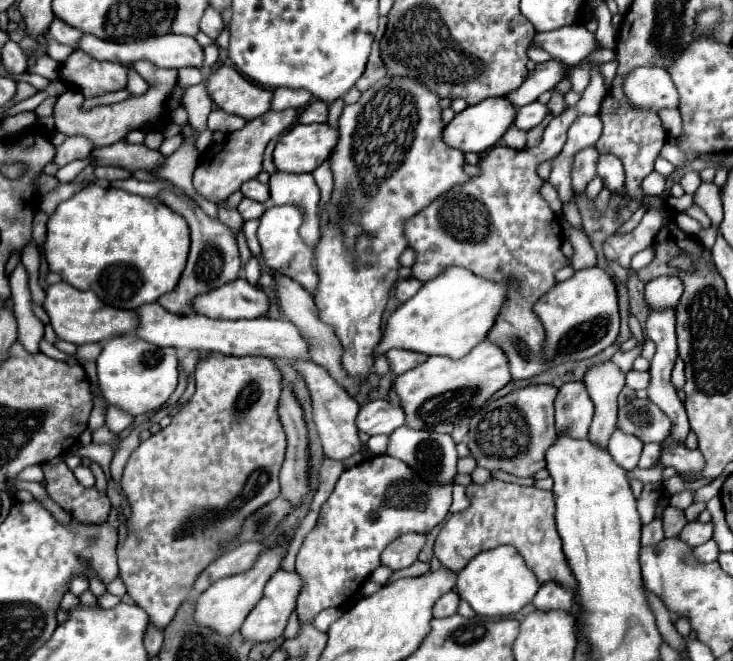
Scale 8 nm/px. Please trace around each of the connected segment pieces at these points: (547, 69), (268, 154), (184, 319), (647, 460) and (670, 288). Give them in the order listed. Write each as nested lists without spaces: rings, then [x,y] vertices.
[[[550,60],[550,62],[538,64],[536,70],[528,74],[524,84],[520,84],[520,88],[516,88],[516,92],[510,92],[508,100],[516,108],[532,104],[532,102],[536,102],[536,98],[542,92],[552,90],[552,86],[558,84],[560,80],[562,80],[562,64],[558,60]]]
[[[276,139],[271,140],[264,151],[263,170],[267,171],[270,175],[277,171],[274,166],[272,157],[272,153],[274,151],[276,143],[277,143]]]
[[[158,302],[142,304],[138,310],[138,328],[134,336],[156,346],[172,346],[176,350],[200,350],[200,352],[222,352],[230,356],[268,356],[286,360],[310,360],[308,344],[300,330],[290,320],[254,318],[254,320],[210,320],[206,316],[184,316],[172,314]]]
[[[646,444],[638,462],[638,468],[652,468],[660,458],[660,444]]]
[[[660,276],[646,284],[646,304],[654,308],[674,308],[682,296],[684,284],[678,276]]]

